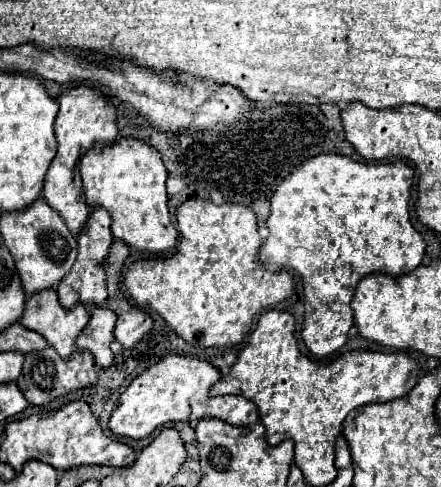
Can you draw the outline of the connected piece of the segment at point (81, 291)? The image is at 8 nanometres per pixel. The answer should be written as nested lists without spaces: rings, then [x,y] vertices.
[[[94,208],[90,212],[90,218],[78,236],[78,258],[72,266],[72,270],[62,278],[56,292],[60,296],[60,304],[70,310],[76,306],[76,302],[92,304],[92,306],[104,306],[106,304],[106,280],[104,280],[104,258],[112,244],[112,232],[110,232],[112,220],[108,218],[108,212],[104,208]]]

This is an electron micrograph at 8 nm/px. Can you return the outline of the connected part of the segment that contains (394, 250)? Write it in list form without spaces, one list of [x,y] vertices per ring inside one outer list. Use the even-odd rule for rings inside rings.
[[[320,154],[320,156],[314,156],[310,158],[308,162],[300,164],[298,168],[294,168],[294,172],[284,178],[284,182],[280,182],[280,186],[276,188],[274,196],[272,196],[272,206],[270,206],[270,216],[268,216],[268,230],[270,230],[270,236],[266,238],[264,246],[260,248],[260,262],[270,268],[270,270],[296,270],[302,280],[304,280],[304,294],[306,294],[306,314],[304,314],[304,330],[302,330],[302,340],[306,342],[308,350],[318,356],[318,358],[328,358],[330,354],[338,352],[344,344],[346,344],[346,338],[348,338],[348,330],[352,328],[354,324],[354,318],[352,318],[352,308],[350,308],[350,300],[352,300],[352,294],[354,294],[354,288],[358,286],[358,282],[366,276],[366,274],[372,274],[372,272],[380,272],[380,274],[388,274],[388,276],[404,276],[404,274],[410,274],[412,270],[416,270],[420,264],[422,264],[422,256],[424,256],[424,240],[422,236],[414,230],[414,226],[410,224],[410,212],[408,212],[408,206],[410,206],[410,188],[412,188],[412,178],[414,178],[414,170],[404,164],[404,162],[388,162],[388,164],[364,164],[364,162],[354,162],[346,156],[336,156],[336,154]]]

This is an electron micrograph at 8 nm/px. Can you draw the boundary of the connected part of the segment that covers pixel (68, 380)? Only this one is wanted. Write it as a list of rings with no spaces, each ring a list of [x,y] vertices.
[[[44,348],[40,352],[30,352],[24,358],[24,368],[20,378],[16,380],[18,388],[26,396],[26,400],[34,406],[44,406],[46,402],[52,402],[60,396],[66,396],[70,392],[94,386],[98,380],[98,372],[94,366],[94,358],[90,352],[74,352],[70,360],[62,360],[54,348]]]

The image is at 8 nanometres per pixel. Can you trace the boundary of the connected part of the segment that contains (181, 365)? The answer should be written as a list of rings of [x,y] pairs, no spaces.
[[[166,356],[146,372],[136,376],[120,396],[116,410],[110,416],[110,430],[118,436],[142,440],[166,422],[192,422],[202,418],[220,418],[234,426],[250,426],[258,422],[256,406],[244,396],[210,396],[210,386],[220,380],[218,368],[198,358]]]

